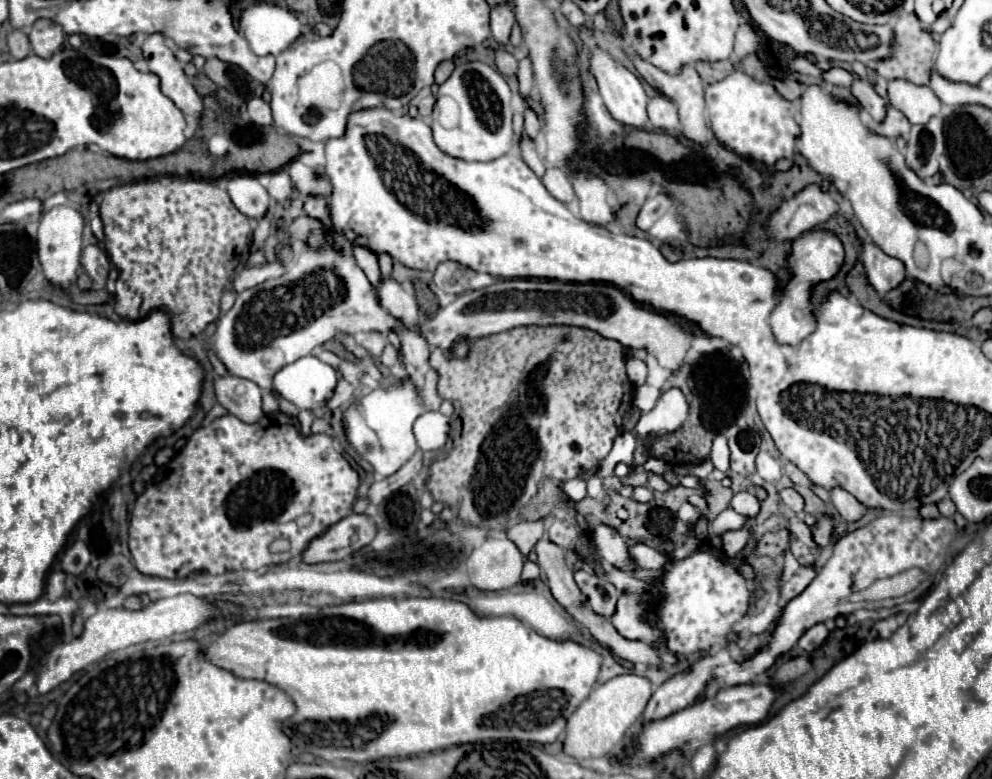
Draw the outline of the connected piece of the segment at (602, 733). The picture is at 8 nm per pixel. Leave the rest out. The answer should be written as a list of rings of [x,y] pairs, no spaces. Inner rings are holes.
[[[621,674],[599,684],[567,720],[567,736],[563,742],[565,754],[575,758],[601,758],[611,752],[629,728],[641,720],[651,694],[651,680],[637,674]]]

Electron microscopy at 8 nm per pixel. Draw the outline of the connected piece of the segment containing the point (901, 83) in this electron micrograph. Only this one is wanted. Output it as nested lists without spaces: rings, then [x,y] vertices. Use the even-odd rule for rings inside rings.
[[[891,80],[887,90],[889,106],[901,110],[911,124],[925,124],[941,110],[941,102],[929,86],[909,84],[909,80]]]

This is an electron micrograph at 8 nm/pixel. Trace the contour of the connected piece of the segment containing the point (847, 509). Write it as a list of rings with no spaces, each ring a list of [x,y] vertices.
[[[841,488],[831,490],[831,502],[845,522],[857,522],[867,512],[865,504],[861,504],[853,494],[849,494],[847,490],[841,490]]]

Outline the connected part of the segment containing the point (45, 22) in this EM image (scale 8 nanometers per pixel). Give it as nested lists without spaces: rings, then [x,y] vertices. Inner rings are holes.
[[[39,18],[27,30],[27,34],[29,34],[29,42],[31,42],[33,52],[41,58],[49,58],[53,52],[57,52],[65,40],[63,28],[49,18]]]

